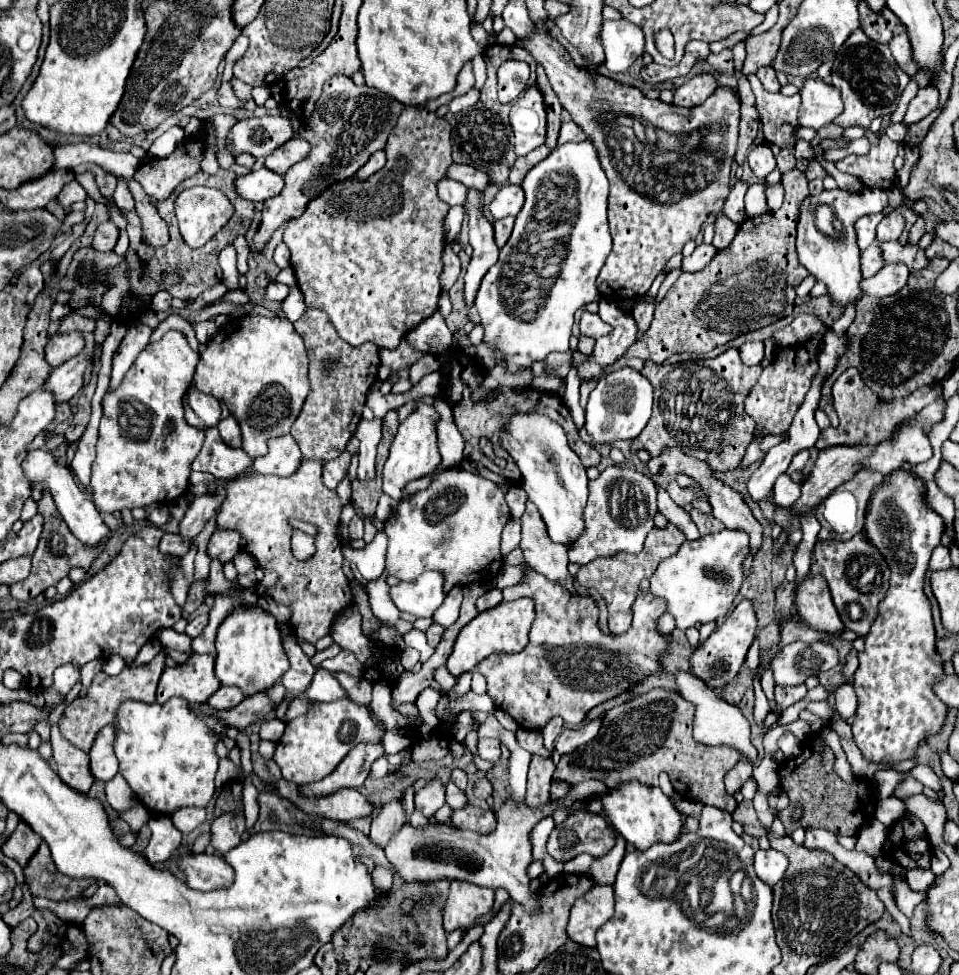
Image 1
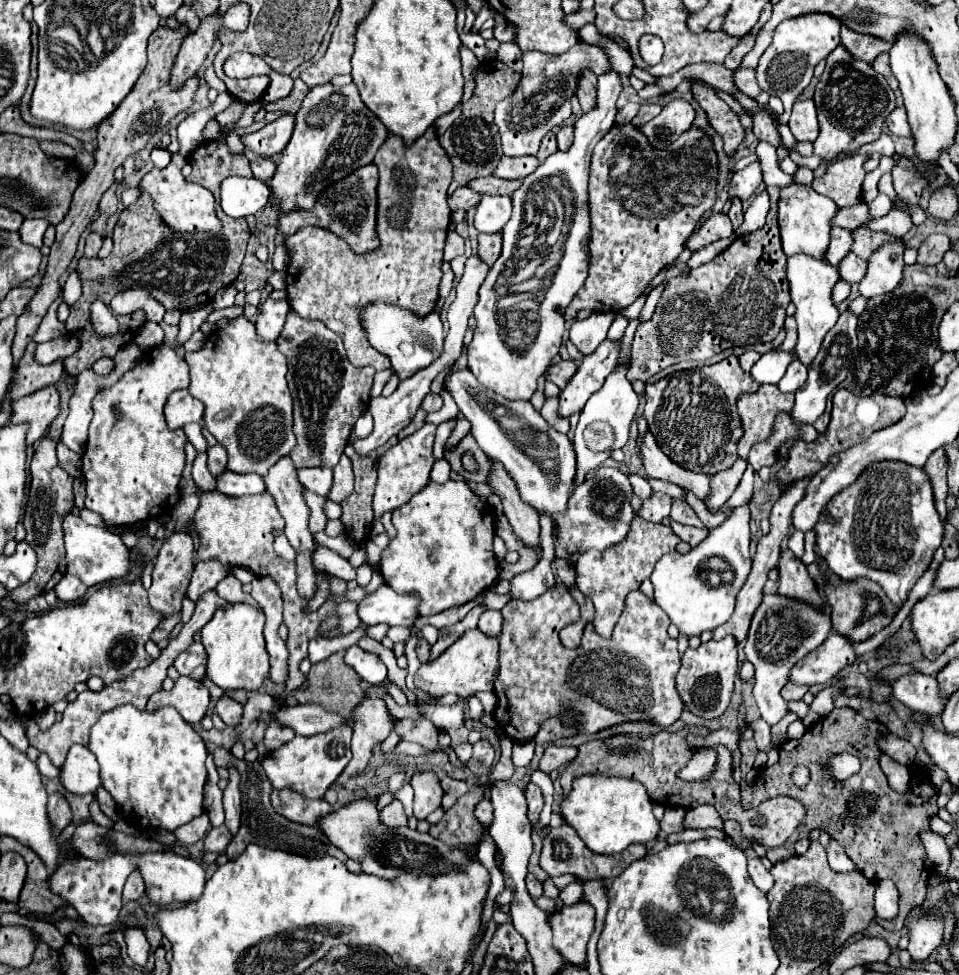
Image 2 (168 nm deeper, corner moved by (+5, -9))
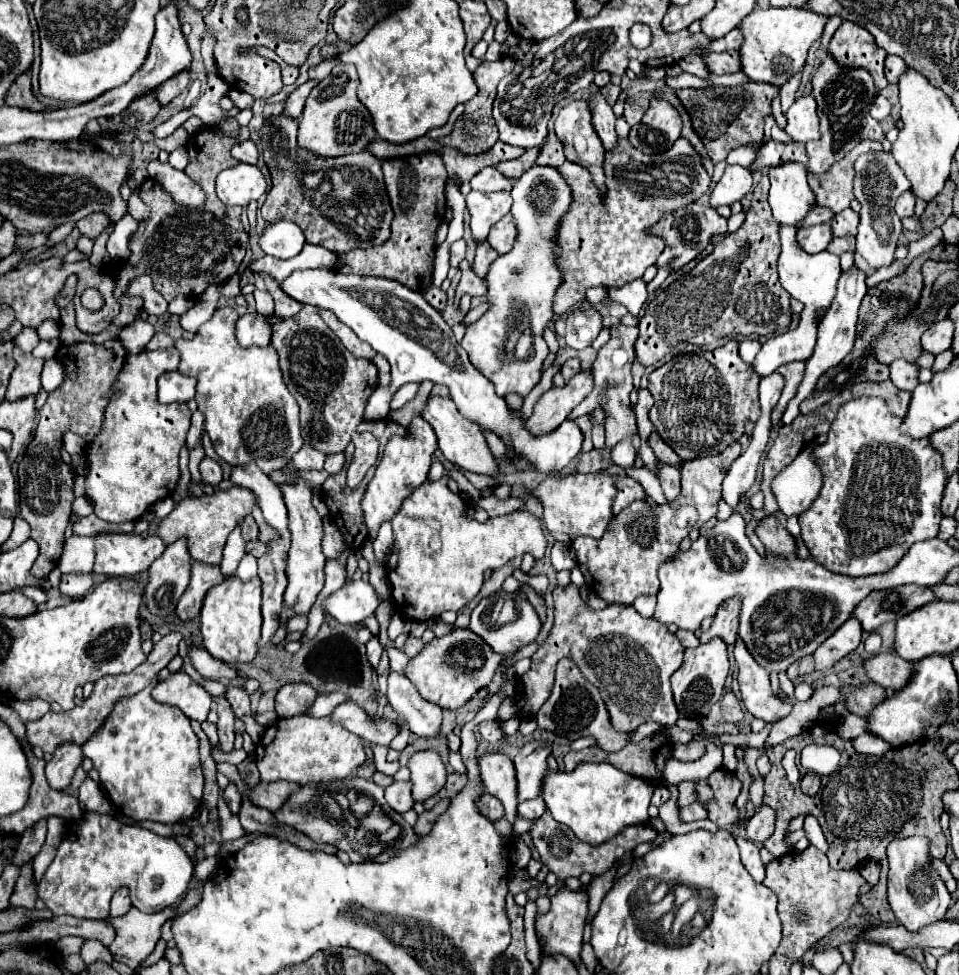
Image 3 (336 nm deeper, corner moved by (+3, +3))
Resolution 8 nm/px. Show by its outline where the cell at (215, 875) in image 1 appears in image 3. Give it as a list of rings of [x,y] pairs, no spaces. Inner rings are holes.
[[[85,812],[81,820],[67,824],[67,832],[57,848],[57,854],[37,886],[37,898],[45,902],[45,908],[49,908],[53,916],[69,914],[75,918],[103,920],[109,918],[111,896],[115,894],[117,888],[125,886],[129,890],[131,904],[145,914],[153,914],[181,900],[189,888],[191,876],[193,876],[193,862],[191,858],[187,858],[185,850],[173,838],[157,836],[141,826],[121,824],[109,814]]]

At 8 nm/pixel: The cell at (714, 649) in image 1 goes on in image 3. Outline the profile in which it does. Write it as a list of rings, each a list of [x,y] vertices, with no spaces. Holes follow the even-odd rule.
[[[713,638],[697,648],[687,648],[683,666],[671,676],[671,688],[679,714],[691,720],[707,716],[711,706],[717,704],[723,696],[723,684],[727,674],[729,674],[729,660],[727,660],[727,644],[723,644],[723,640]]]

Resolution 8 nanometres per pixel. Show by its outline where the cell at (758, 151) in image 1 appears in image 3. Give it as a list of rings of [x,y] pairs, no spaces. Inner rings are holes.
[[[727,166],[723,178],[711,188],[709,192],[709,206],[731,206],[737,200],[743,200],[743,196],[751,190],[751,172],[743,166]]]

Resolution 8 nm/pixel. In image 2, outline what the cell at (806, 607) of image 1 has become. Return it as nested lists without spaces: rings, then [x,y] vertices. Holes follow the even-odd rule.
[[[791,550],[781,552],[779,560],[779,596],[791,596],[795,600],[805,600],[813,608],[821,608],[821,594],[817,584],[807,574],[805,564]]]

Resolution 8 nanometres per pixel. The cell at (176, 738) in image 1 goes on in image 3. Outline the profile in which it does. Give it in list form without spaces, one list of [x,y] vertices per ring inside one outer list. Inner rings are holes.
[[[156,676],[152,684],[139,694],[119,700],[107,722],[103,722],[103,726],[81,748],[83,754],[91,758],[93,768],[99,772],[101,786],[119,812],[133,820],[175,824],[189,820],[199,810],[203,794],[203,770],[199,762],[199,742],[191,730],[189,718],[179,708],[159,704],[151,698],[151,690],[158,681]]]

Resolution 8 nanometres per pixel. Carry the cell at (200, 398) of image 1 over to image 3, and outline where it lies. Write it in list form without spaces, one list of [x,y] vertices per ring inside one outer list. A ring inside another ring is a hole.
[[[167,372],[159,376],[159,402],[187,402],[195,396],[197,380],[193,376],[183,376],[181,372]]]

